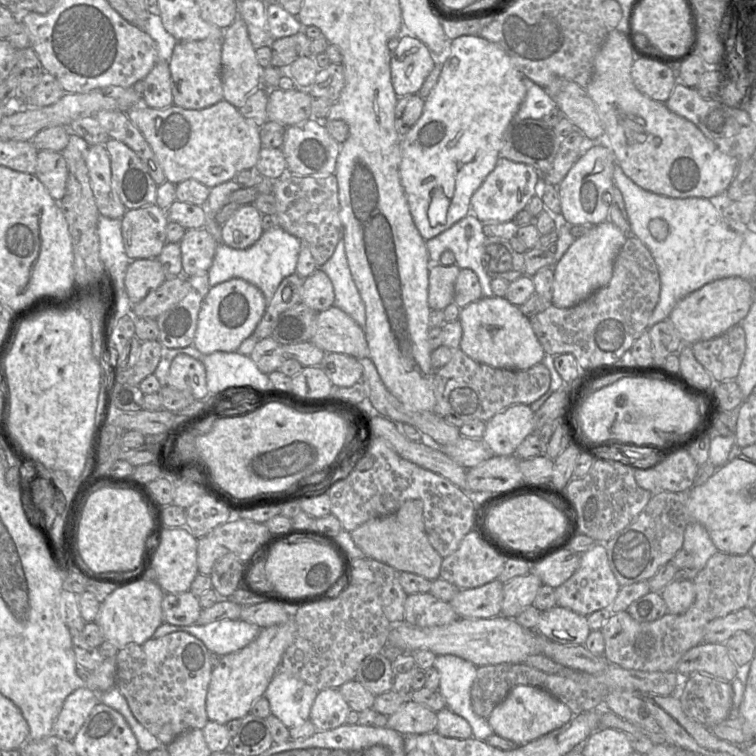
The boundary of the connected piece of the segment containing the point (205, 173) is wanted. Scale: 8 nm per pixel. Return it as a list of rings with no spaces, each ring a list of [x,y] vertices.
[[[224,99],[199,110],[174,104],[157,109],[143,102],[142,105],[134,105],[126,113],[151,146],[166,180],[175,185],[195,179],[212,188],[234,180],[241,171],[254,167],[259,159],[262,149],[260,127],[244,118],[238,108]]]

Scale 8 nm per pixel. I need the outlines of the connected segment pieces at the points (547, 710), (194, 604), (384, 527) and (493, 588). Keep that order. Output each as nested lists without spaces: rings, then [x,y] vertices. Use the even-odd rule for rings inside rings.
[[[531,685],[514,686],[487,718],[494,733],[520,746],[567,723],[574,715],[546,690]]]
[[[190,591],[165,593],[162,600],[163,622],[177,626],[194,625],[202,610],[198,598]]]
[[[420,499],[405,501],[394,513],[370,519],[351,532],[354,543],[366,557],[390,565],[399,572],[410,572],[433,581],[439,578],[442,557],[430,544],[423,521]]]
[[[495,579],[482,586],[460,589],[449,602],[459,618],[491,618],[501,615],[503,583]]]

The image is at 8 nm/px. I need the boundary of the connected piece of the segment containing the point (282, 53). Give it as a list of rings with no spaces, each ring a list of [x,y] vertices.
[[[305,30],[274,40],[271,45],[272,59],[270,66],[282,67],[291,65],[301,57],[312,56],[310,50],[311,41],[307,37]]]

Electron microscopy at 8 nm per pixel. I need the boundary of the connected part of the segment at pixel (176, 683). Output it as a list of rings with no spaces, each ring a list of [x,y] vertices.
[[[172,632],[120,648],[116,654],[116,662],[116,686],[139,723],[164,745],[168,745],[186,731],[202,729],[206,725],[209,720],[206,713],[206,696],[213,667],[210,663],[210,651],[201,640],[188,632]]]

